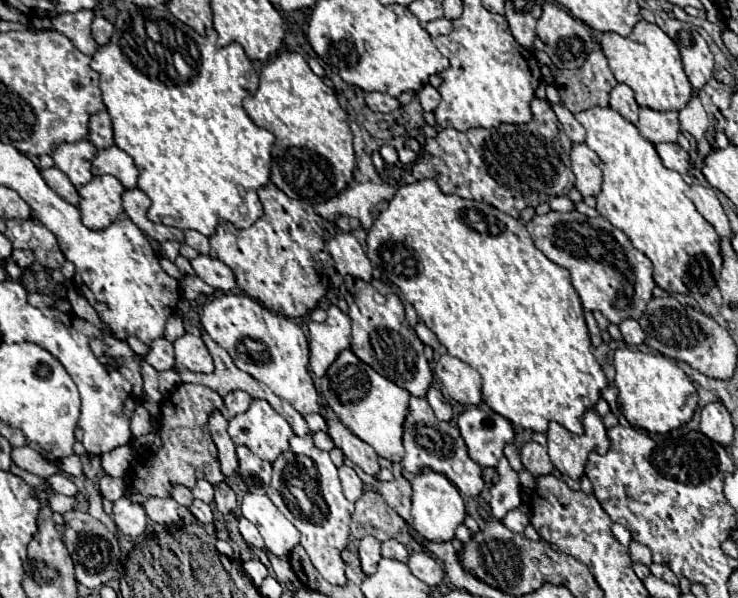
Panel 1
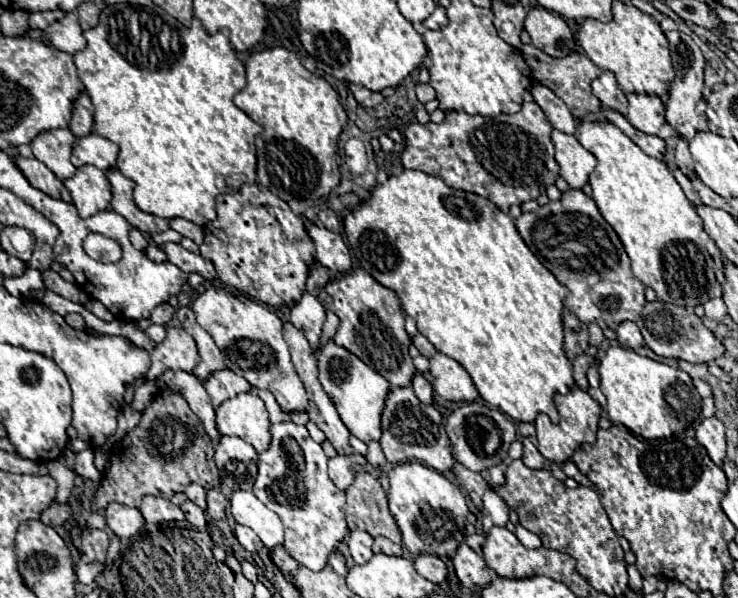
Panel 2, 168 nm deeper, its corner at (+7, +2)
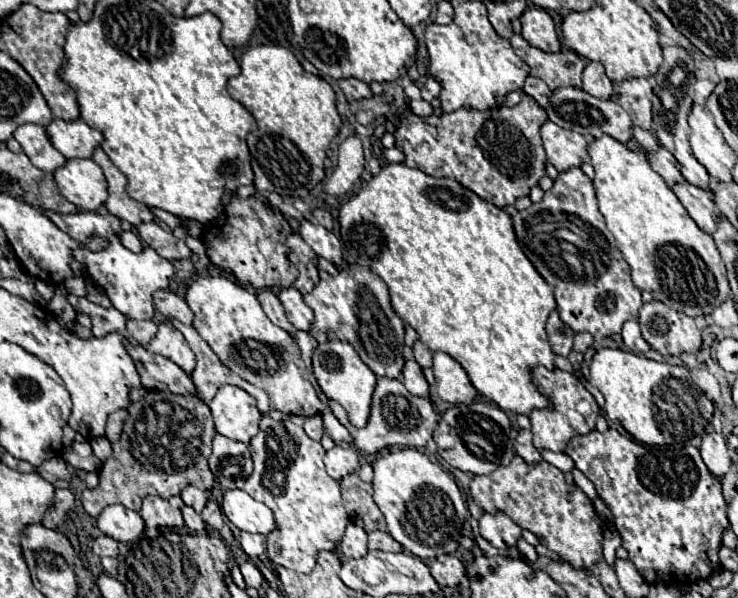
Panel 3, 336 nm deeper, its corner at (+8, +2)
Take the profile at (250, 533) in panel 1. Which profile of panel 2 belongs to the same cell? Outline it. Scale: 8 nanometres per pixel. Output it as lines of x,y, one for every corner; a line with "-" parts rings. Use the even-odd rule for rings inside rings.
236,524
236,526
234,526
234,534
236,534
238,542
240,542
248,552
258,552
258,550
264,548
262,540
260,540
260,538
254,534
254,530
248,528
248,526

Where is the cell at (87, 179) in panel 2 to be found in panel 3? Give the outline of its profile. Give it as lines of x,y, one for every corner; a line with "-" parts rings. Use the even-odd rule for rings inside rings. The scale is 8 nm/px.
71,158
53,172
59,192
81,210
97,210
107,200
103,170
91,158

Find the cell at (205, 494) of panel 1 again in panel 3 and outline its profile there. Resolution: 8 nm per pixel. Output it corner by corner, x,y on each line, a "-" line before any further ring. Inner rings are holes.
187,486
187,488
181,492
181,498
183,498
183,502
185,502
187,506
191,506
195,512
201,512
203,506
205,506
205,502
207,502
207,498
209,498
209,494
203,492
203,490
199,490
199,488
195,488
195,486

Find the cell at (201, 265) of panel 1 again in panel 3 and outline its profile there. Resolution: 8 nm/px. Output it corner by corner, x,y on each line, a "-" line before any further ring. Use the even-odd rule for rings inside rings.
141,222
139,226
135,226
135,230
139,238
165,260
183,260
191,254
183,240
175,238
171,232
165,232
157,222

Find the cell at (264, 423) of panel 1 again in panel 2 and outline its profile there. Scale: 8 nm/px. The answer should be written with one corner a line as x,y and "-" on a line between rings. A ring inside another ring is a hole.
238,394
226,400
216,410
216,424
222,436
238,436
250,442
256,452
264,452
270,446
270,418
264,402
250,394

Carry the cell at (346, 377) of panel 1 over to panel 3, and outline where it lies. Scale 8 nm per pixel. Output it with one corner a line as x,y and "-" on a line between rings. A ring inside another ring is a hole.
333,340
333,342
325,342
319,344
317,350
313,352
313,374
321,386
321,390
335,402
339,402
347,412
349,412
349,420
355,426
363,426
367,424
367,416
371,410
371,394
375,390
375,374
363,364
363,360
359,358
359,354
355,352
355,348
349,342
343,340

